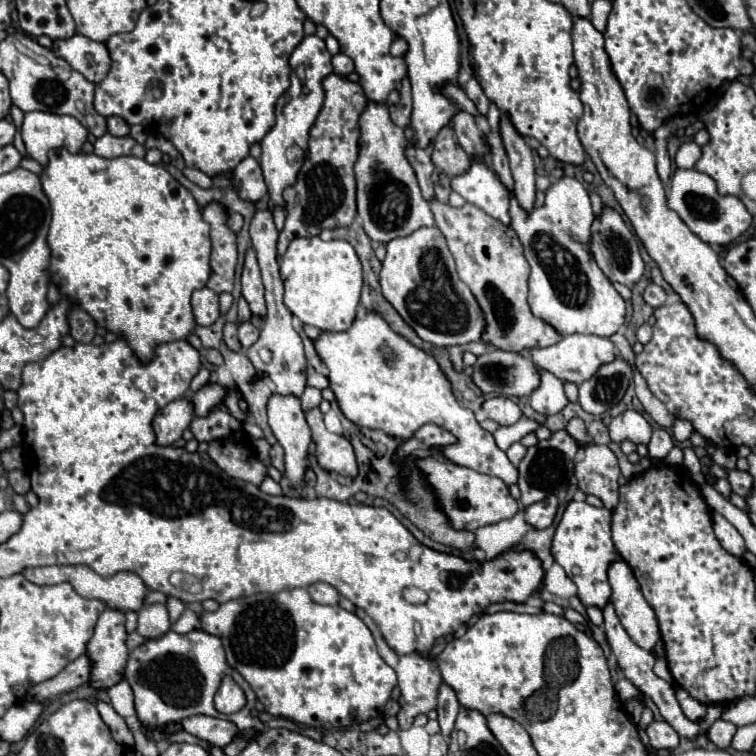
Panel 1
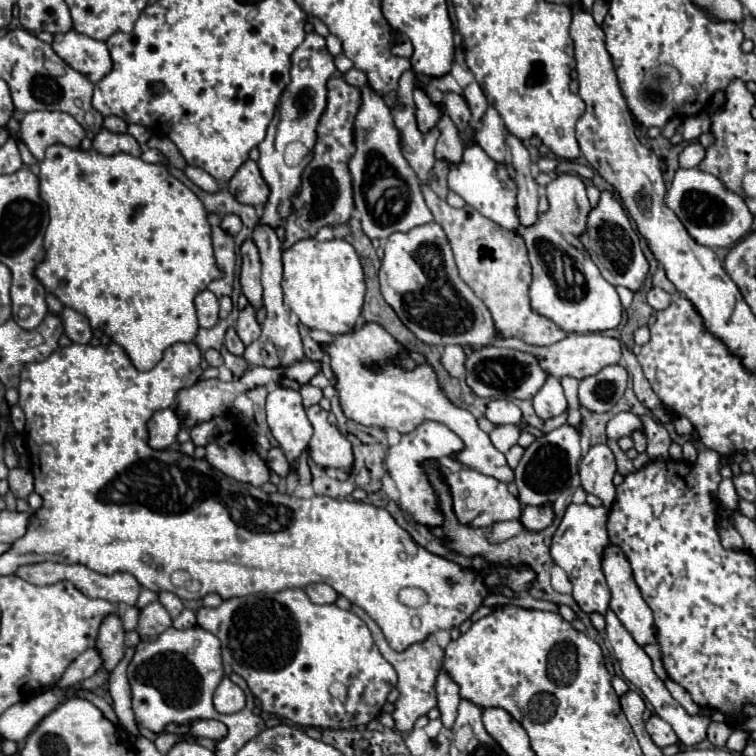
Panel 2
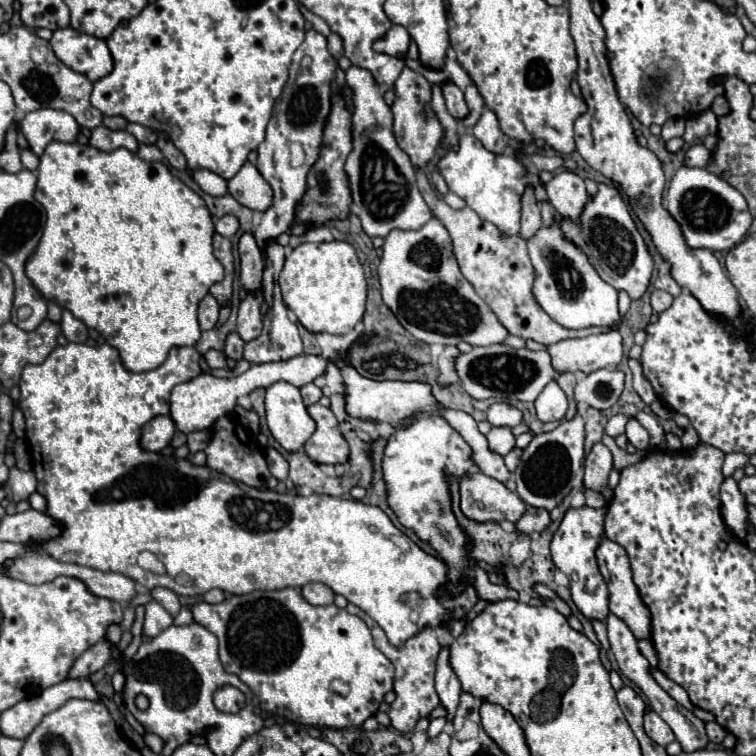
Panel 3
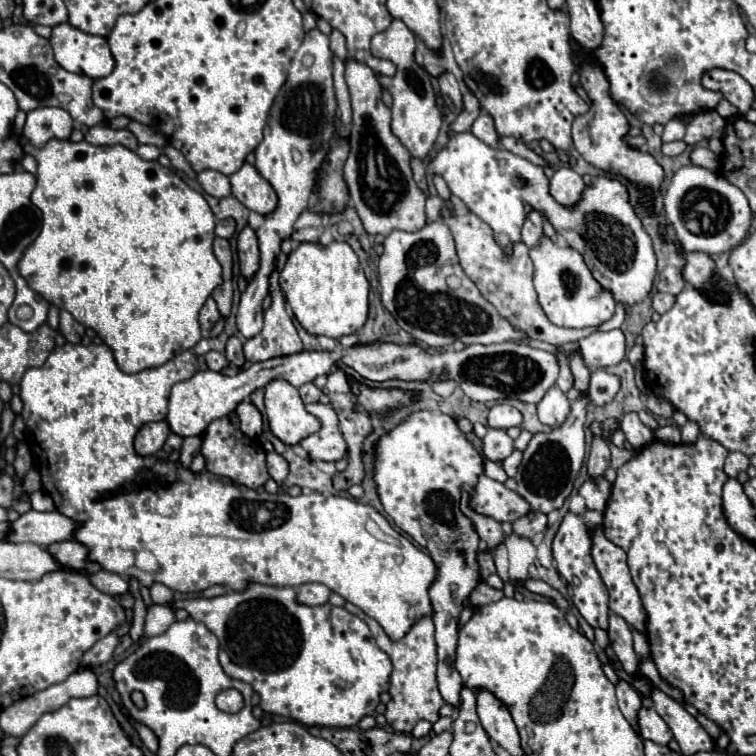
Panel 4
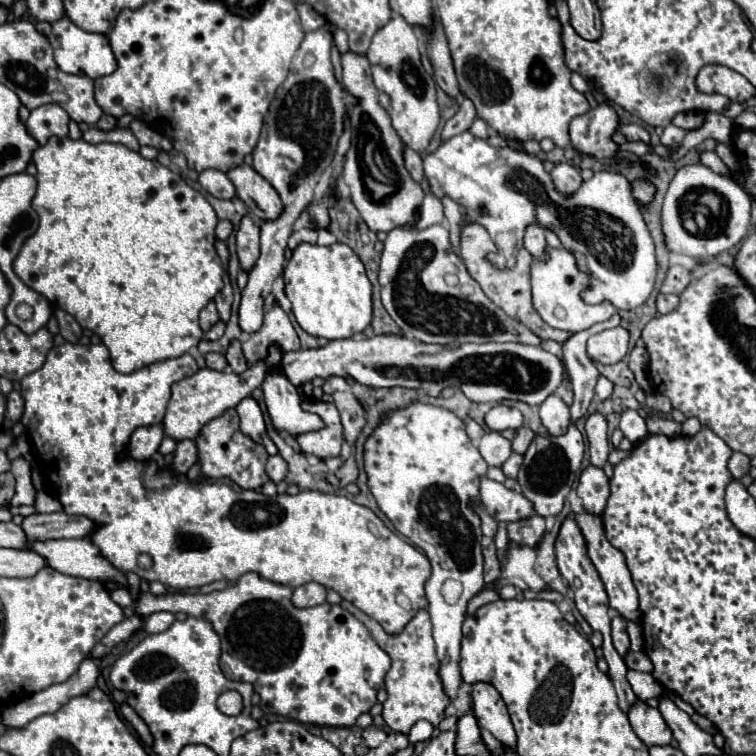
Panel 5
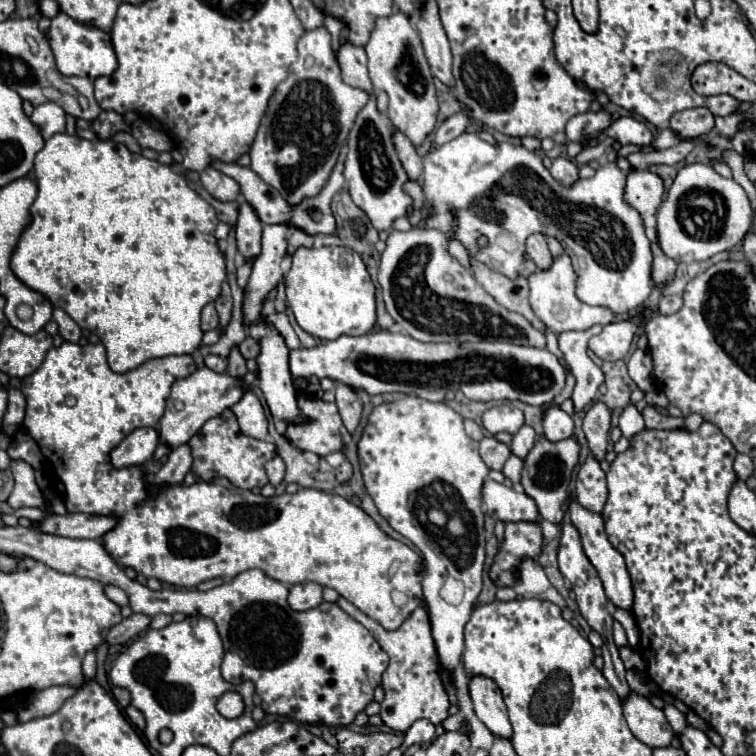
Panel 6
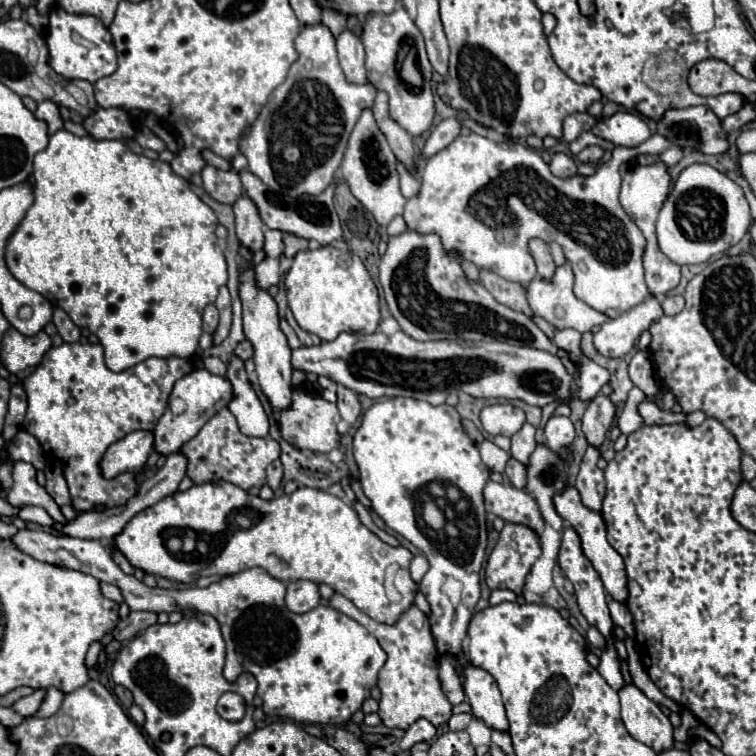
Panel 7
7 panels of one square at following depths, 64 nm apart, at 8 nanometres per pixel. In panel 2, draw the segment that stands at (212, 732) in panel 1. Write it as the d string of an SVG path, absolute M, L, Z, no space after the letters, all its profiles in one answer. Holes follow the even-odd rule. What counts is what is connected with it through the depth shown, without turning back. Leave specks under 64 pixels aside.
M192 720L190 732L198 738L210 738L214 742L220 742L228 734L228 728L226 728L226 724L222 724L218 720Z

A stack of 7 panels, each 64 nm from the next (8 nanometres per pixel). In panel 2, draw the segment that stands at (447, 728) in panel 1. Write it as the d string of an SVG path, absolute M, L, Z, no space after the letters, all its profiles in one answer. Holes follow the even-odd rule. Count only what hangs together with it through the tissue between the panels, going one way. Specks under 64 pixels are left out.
M442 670L436 682L436 692L438 692L438 710L440 710L440 720L444 728L452 728L460 704L460 688L448 678L448 674Z

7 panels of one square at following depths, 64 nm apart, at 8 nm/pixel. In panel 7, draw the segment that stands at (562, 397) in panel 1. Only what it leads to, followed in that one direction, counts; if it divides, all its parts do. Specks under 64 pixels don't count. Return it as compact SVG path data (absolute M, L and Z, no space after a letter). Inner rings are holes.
M550 416L544 426L544 436L548 448L552 448L558 456L568 458L568 448L574 440L574 424L566 416Z

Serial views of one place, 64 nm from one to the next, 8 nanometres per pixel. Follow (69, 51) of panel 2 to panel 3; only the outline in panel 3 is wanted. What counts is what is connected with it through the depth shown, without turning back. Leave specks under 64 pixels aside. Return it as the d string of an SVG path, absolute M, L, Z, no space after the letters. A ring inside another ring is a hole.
M60 28L52 40L54 54L74 72L88 76L92 82L112 72L112 54L104 40L78 32L74 28Z

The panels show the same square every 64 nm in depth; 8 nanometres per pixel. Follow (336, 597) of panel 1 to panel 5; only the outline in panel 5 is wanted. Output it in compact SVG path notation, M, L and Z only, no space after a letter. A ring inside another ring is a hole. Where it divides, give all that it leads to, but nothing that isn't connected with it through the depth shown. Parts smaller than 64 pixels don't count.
M308 582L304 586L294 588L292 594L292 604L296 608L308 608L308 606L318 606L326 602L326 588L318 582Z

